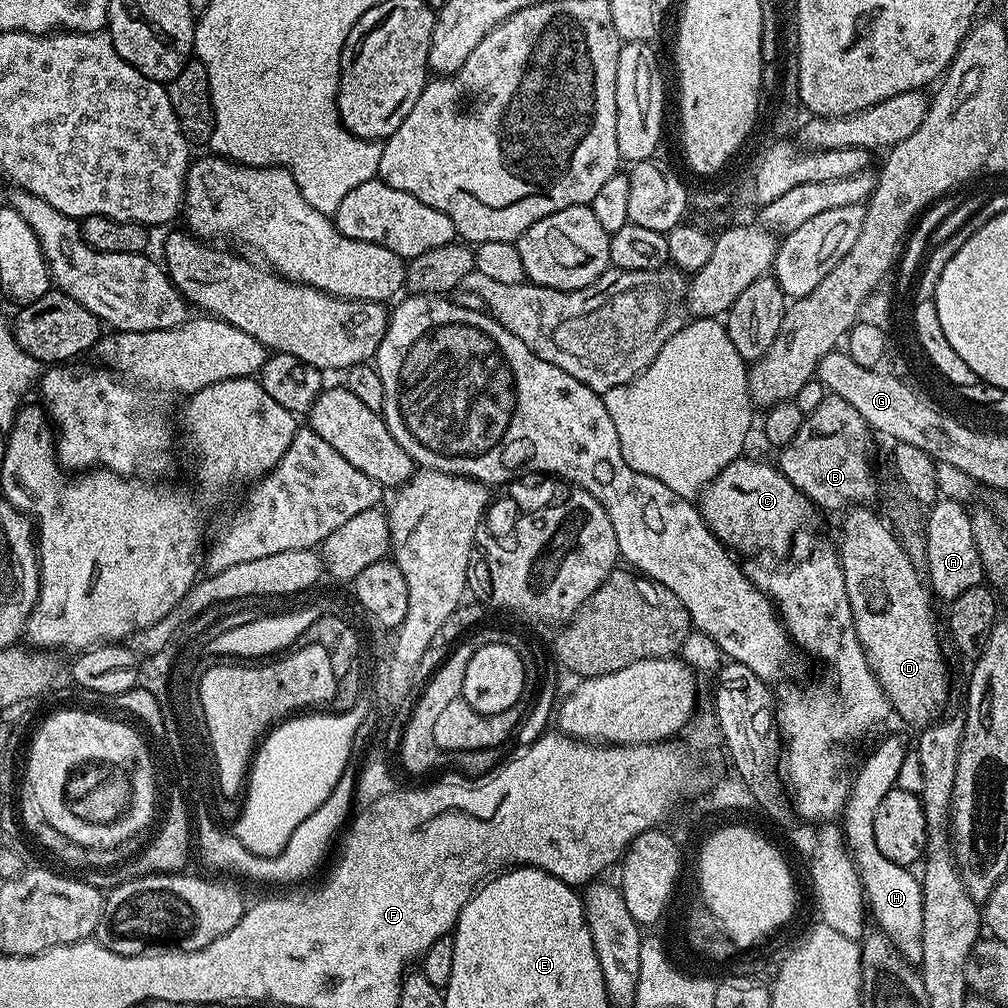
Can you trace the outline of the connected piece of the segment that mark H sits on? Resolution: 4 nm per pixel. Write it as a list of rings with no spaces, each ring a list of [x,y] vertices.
[[[888,736],[861,762],[860,769],[854,772],[850,780],[842,813],[842,829],[844,842],[860,876],[871,919],[880,923],[877,924],[879,931],[885,932],[897,950],[916,966],[922,958],[924,885],[917,873],[916,876],[912,873],[911,867],[890,862],[890,858],[886,858],[886,854],[878,850],[878,841],[874,839],[874,817],[878,815],[878,806],[882,806],[882,798],[886,798],[886,794],[897,787],[899,770],[909,752],[909,741],[907,744],[900,736]]]

